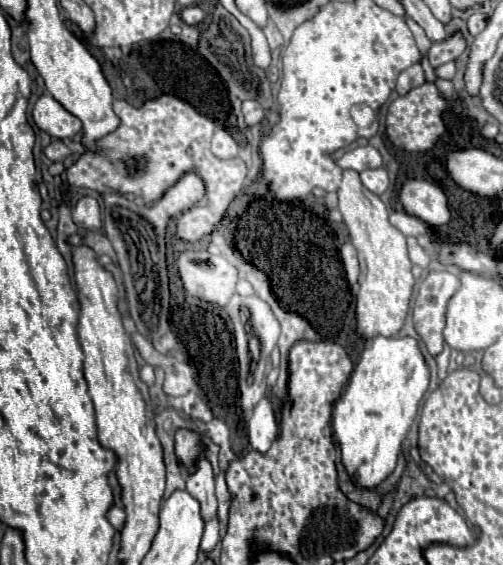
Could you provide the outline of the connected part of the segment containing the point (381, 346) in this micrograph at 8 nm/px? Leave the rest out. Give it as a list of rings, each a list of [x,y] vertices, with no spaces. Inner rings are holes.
[[[379,335],[365,343],[349,385],[333,407],[333,433],[341,449],[345,471],[355,487],[375,489],[393,473],[403,439],[427,387],[429,367],[415,339]]]

